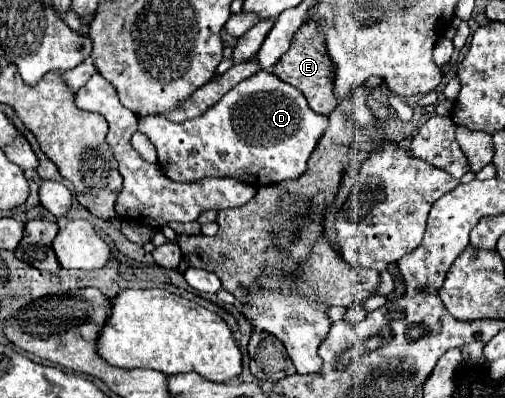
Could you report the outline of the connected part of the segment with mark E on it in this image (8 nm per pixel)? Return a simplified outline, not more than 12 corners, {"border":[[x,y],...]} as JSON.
{"border":[[313,20],[293,36],[273,74],[309,108],[335,108],[333,64]]}

